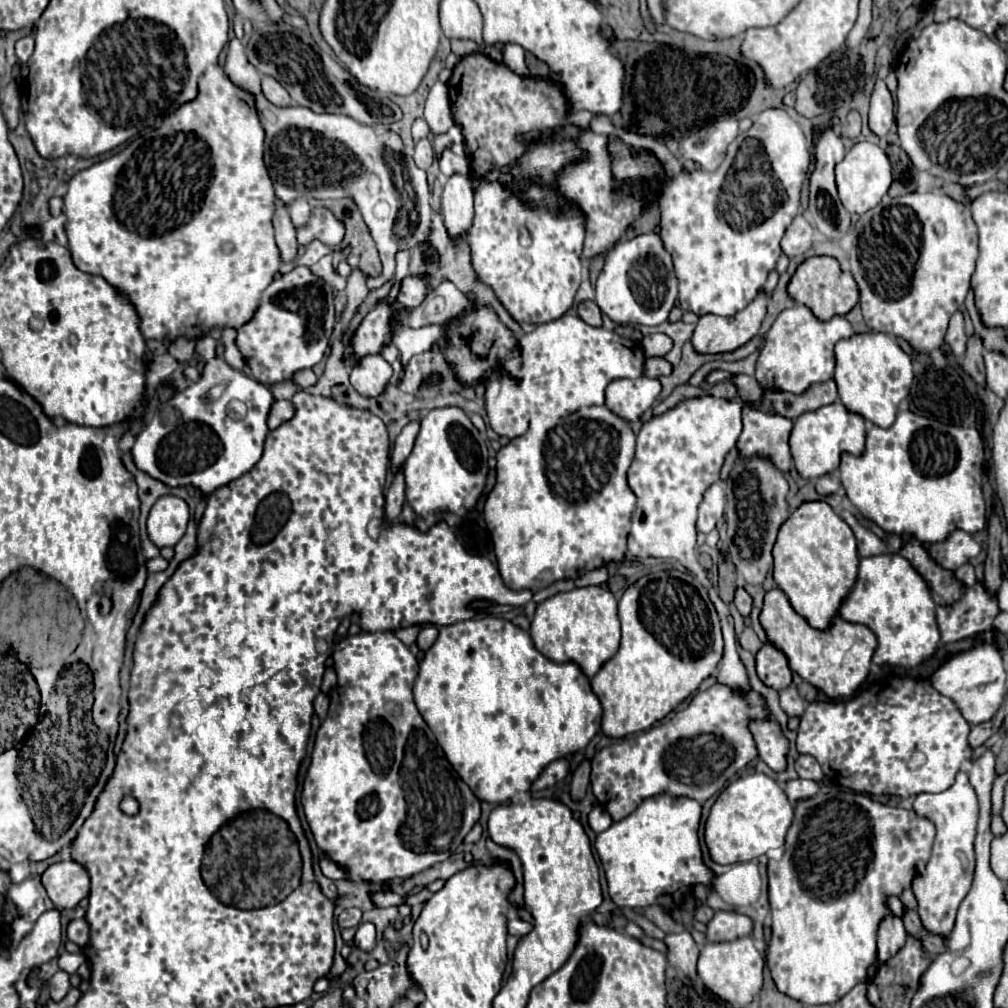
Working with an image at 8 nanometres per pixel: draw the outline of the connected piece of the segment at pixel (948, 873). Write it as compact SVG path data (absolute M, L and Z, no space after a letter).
M959 771L955 783L949 789L941 793L919 793L913 801L913 809L921 817L931 819L937 829L931 859L925 867L925 873L915 877L913 893L919 901L919 917L927 927L927 931L943 937L951 931L951 925L955 923L957 907L967 895L973 881L973 869L975 869L973 841L977 833L979 803L977 803L975 789L971 789L967 773Z

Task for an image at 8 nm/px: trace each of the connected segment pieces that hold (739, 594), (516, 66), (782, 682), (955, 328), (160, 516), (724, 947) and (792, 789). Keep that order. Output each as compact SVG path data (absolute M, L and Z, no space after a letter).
M737 587L737 591L735 591L735 605L737 605L737 609L739 609L739 613L743 615L743 617L749 617L749 613L751 613L751 597L749 597L749 593L743 589L743 587Z
M507 43L505 45L505 53L503 53L503 63L509 69L513 69L515 73L519 73L519 75L529 75L527 67L525 67L525 61L523 61L523 55L525 55L525 51L523 51L521 45Z
M769 643L763 645L763 649L757 653L757 675L767 687L777 691L791 685L791 669L787 665L787 657Z
M955 311L951 321L949 321L949 329L945 333L945 343L951 347L951 351L955 355L963 355L967 349L967 335L965 335L965 323L963 323L963 313Z
M163 495L151 507L147 519L147 533L149 539L161 547L173 547L187 529L189 521L189 505L181 497Z
M747 935L747 937L739 937L735 941L727 941L727 943L707 943L701 949L697 973L699 973L701 981L705 983L705 987L711 993L719 995L723 1001L747 1005L761 991L763 967L765 967L765 959L755 949L753 937Z
M791 779L785 785L785 795L791 801L791 805L795 805L799 799L813 797L815 793L819 793L819 783L809 779Z

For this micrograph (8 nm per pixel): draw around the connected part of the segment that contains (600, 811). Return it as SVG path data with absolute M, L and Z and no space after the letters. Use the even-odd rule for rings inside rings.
M595 805L595 807L591 809L591 813L589 813L587 819L589 819L589 827L591 827L595 833L601 833L601 831L609 829L611 823L613 823L613 819L609 817L609 813L607 813L601 805Z

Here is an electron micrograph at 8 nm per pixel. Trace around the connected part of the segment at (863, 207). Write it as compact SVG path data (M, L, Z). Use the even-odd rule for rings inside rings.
M855 143L845 159L835 167L835 177L837 177L837 189L839 189L839 199L843 203L843 207L849 213L865 213L869 209L873 209L875 205L879 205L879 201L883 199L883 195L889 191L891 187L891 163L887 159L887 153L877 147L875 143Z

